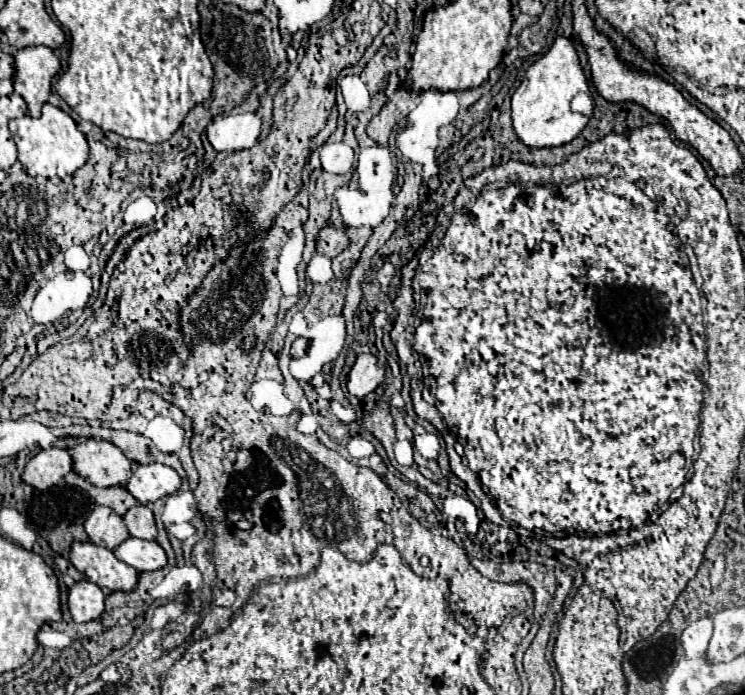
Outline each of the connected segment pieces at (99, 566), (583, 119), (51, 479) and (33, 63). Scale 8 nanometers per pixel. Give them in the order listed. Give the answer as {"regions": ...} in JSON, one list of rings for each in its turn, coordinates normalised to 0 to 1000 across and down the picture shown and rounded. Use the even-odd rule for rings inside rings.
{"regions":[[[[101,780],[95,788],[95,812],[114,826],[122,837],[128,837],[130,843],[136,843],[141,852],[176,852],[179,846],[184,846],[184,835],[187,826],[181,817],[176,817],[173,812],[162,809],[154,803],[154,797],[138,786],[130,786],[125,780]]],[[[748,55],[740,72],[710,95],[705,115],[686,138],[686,173],[694,199],[710,213],[756,210],[774,199],[796,164],[796,138],[774,75],[761,55]]],[[[85,645],[55,647],[47,659],[42,659],[31,676],[31,691],[50,705],[63,705],[74,699],[85,685],[98,676],[95,650]]],[[[47,66],[20,75],[20,132],[36,147],[39,167],[55,167],[55,153],[68,135],[68,115],[79,101],[82,89],[68,69]]]]}

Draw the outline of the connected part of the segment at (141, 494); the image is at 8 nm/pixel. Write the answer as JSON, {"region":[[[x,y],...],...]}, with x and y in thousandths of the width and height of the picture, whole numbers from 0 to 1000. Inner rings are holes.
{"region":[[[184,668],[179,685],[168,699],[189,725],[208,722],[224,711],[238,708],[243,699],[240,682],[221,668]]]}

